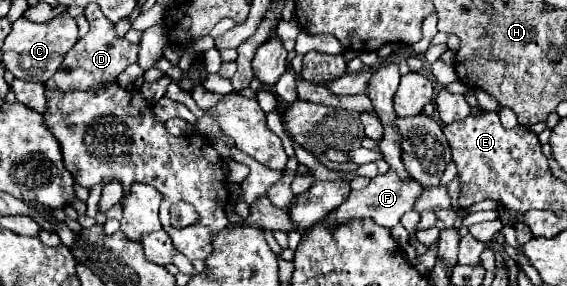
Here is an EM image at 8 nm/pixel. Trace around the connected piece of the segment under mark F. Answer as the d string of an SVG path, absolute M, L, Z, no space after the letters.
M386 172L382 176L376 176L374 180L370 180L370 184L364 188L364 190L352 190L348 200L344 200L336 210L332 210L326 220L322 220L324 226L328 228L334 228L334 226L340 226L340 224L346 224L350 220L356 220L356 218L370 218L374 224L378 226L384 226L384 228L394 228L402 214L412 210L416 198L420 196L422 192L422 184L412 180L412 182L402 182L396 172Z

